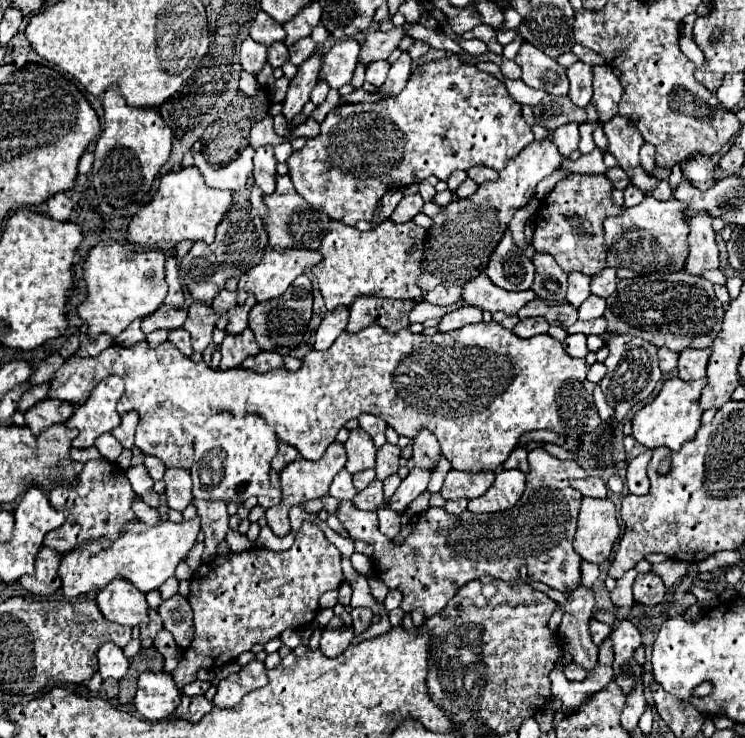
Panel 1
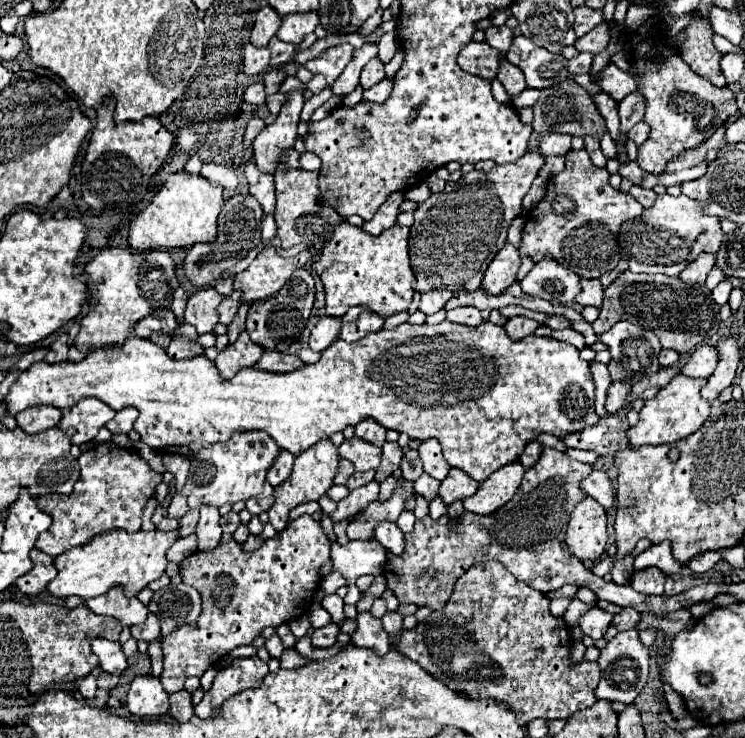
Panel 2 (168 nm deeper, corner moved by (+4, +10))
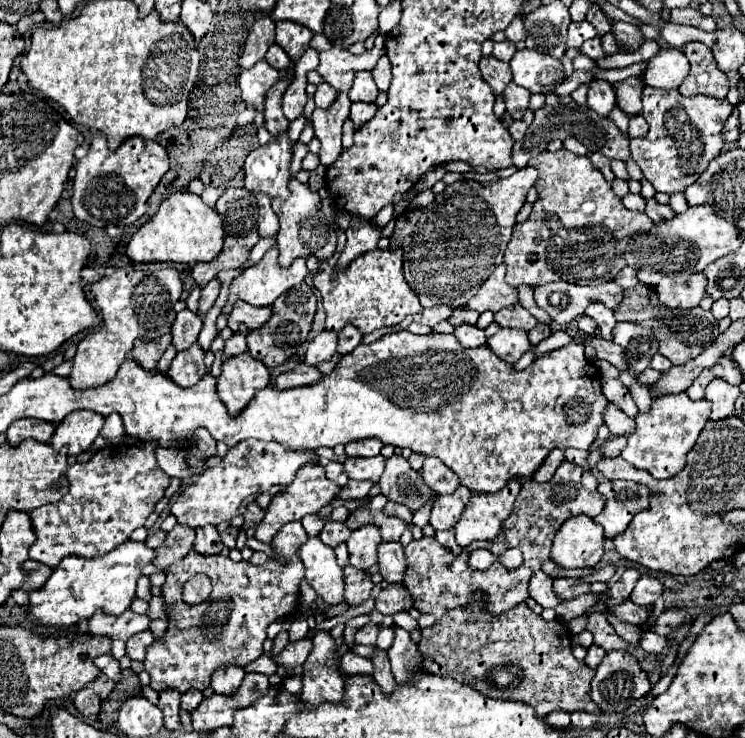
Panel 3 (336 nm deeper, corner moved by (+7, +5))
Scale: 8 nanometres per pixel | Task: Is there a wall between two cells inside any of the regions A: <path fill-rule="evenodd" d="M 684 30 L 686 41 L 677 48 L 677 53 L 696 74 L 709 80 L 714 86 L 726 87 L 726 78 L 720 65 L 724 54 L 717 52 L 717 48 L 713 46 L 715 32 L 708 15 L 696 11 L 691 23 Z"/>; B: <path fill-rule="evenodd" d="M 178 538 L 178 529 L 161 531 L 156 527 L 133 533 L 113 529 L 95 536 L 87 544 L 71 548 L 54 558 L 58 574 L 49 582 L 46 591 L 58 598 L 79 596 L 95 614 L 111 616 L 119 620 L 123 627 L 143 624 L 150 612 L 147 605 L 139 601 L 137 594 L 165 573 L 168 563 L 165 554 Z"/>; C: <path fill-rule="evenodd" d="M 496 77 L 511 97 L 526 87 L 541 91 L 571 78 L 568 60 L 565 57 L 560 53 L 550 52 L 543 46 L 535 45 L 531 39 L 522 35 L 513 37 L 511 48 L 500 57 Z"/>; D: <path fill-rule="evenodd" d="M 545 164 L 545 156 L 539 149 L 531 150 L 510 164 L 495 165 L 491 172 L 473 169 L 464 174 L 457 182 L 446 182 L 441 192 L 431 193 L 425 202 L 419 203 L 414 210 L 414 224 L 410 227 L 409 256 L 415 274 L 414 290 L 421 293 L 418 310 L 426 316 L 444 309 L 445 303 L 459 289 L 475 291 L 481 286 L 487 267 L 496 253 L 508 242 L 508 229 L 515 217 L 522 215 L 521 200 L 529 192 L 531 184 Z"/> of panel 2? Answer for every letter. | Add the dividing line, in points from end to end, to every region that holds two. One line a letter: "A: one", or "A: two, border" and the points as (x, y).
A: one
B: two, border (136, 597), (128, 596), (119, 585), (114, 585), (101, 595), (89, 597), (84, 601)
C: two, border (505, 54), (505, 57), (521, 70), (526, 86)
D: two, border (454, 292), (448, 287), (438, 287), (421, 293)

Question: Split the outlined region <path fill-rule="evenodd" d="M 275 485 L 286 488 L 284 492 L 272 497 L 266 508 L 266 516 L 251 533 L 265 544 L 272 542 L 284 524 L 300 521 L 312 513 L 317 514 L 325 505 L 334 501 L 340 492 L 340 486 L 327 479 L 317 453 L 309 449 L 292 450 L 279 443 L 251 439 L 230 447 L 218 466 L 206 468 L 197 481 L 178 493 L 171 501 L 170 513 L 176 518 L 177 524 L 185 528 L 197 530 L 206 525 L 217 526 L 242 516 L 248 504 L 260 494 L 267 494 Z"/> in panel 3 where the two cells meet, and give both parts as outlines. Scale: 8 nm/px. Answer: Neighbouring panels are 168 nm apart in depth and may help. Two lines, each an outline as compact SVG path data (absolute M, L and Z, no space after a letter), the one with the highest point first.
M253 439L241 441L228 449L218 466L206 468L197 481L172 499L170 513L185 528L197 530L206 525L220 525L242 516L248 504L260 494L267 494L271 487L291 485L300 468L319 463L317 453L309 449L292 450L279 443Z
M321 463L305 465L304 468L300 468L294 481L292 481L291 485L286 486L284 492L272 497L266 508L266 516L251 534L258 541L270 544L284 524L300 521L304 516L312 513L317 514L325 505L329 505L331 501L334 501L339 492L340 486L327 479L324 466Z

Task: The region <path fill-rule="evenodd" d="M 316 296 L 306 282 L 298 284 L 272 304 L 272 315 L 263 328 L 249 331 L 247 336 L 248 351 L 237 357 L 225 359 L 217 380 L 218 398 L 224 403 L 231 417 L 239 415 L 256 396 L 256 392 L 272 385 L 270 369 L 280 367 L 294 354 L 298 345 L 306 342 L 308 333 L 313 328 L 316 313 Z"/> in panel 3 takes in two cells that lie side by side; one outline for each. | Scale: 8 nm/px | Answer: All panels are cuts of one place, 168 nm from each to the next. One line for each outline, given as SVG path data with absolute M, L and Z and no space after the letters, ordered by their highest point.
M306 282L298 284L272 304L272 315L270 320L263 328L249 331L247 336L247 346L250 356L260 361L270 369L280 367L284 362L288 361L294 354L298 345L306 342L308 333L313 328L314 314L316 313L316 296L312 292L311 287Z
M250 353L225 359L217 380L218 398L231 417L239 415L256 396L256 392L272 385L270 370Z

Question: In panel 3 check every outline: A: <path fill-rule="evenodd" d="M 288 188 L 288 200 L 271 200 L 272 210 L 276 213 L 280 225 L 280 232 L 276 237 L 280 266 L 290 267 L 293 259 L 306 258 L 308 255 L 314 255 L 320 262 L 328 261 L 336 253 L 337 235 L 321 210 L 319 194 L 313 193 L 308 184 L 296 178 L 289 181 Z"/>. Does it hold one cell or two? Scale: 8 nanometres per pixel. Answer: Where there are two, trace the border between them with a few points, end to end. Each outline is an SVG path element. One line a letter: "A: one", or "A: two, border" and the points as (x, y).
A: one

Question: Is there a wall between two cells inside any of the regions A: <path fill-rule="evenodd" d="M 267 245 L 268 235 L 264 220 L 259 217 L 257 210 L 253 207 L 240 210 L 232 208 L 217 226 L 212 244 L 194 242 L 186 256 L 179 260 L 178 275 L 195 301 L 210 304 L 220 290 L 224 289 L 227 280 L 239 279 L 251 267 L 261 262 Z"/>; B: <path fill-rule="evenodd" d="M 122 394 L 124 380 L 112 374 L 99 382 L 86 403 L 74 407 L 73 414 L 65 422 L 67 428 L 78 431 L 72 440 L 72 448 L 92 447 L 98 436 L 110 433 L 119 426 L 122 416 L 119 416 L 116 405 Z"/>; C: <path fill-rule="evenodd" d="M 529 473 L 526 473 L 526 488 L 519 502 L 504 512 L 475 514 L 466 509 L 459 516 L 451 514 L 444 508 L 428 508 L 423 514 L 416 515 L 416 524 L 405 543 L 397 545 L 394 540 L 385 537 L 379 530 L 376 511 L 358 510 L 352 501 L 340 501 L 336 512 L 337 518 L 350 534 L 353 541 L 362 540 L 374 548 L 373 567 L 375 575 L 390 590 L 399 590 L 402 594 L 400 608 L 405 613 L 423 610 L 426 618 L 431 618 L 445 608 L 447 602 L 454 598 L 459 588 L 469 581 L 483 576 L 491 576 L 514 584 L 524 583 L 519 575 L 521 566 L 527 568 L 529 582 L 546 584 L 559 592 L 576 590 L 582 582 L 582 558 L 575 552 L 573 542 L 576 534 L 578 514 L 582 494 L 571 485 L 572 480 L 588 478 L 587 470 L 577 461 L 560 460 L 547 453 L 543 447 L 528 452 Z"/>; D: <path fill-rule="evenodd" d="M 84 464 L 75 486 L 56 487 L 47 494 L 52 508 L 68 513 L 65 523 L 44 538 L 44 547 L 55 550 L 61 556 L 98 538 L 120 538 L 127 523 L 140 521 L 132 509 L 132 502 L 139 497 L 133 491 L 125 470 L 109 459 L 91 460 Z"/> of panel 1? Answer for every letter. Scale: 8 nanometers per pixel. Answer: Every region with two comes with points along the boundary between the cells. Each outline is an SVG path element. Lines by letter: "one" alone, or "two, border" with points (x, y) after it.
A: one
B: one
C: one
D: one

